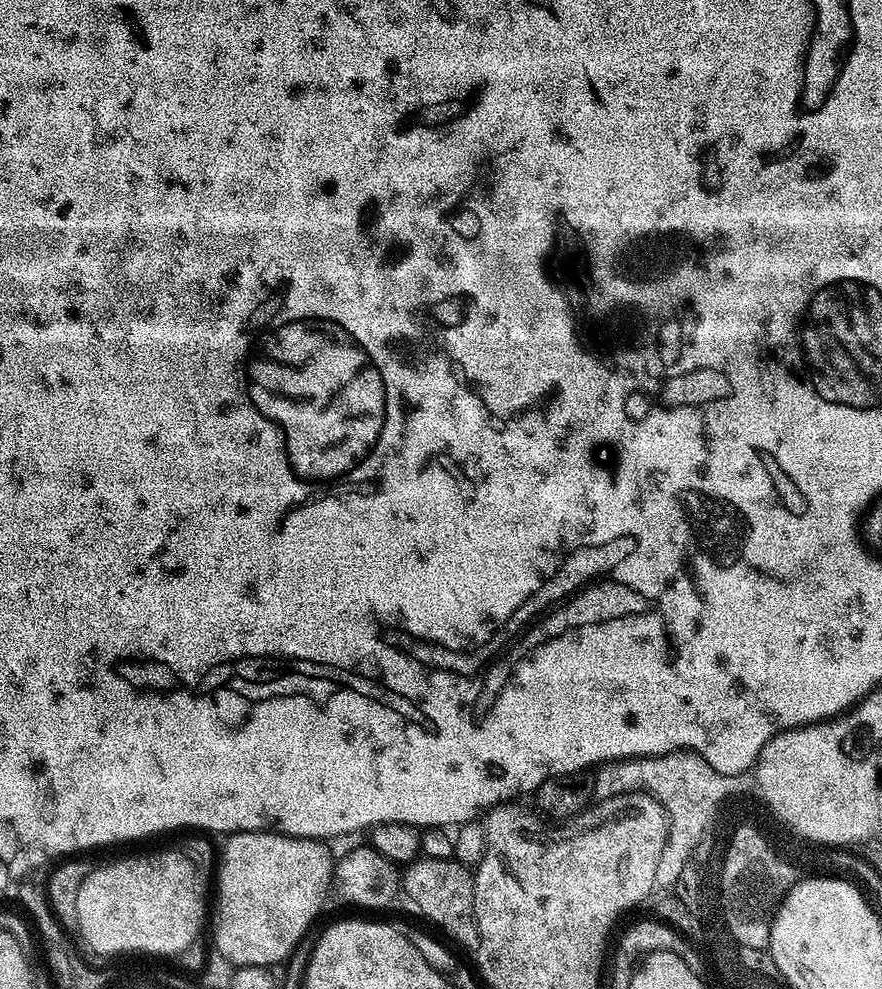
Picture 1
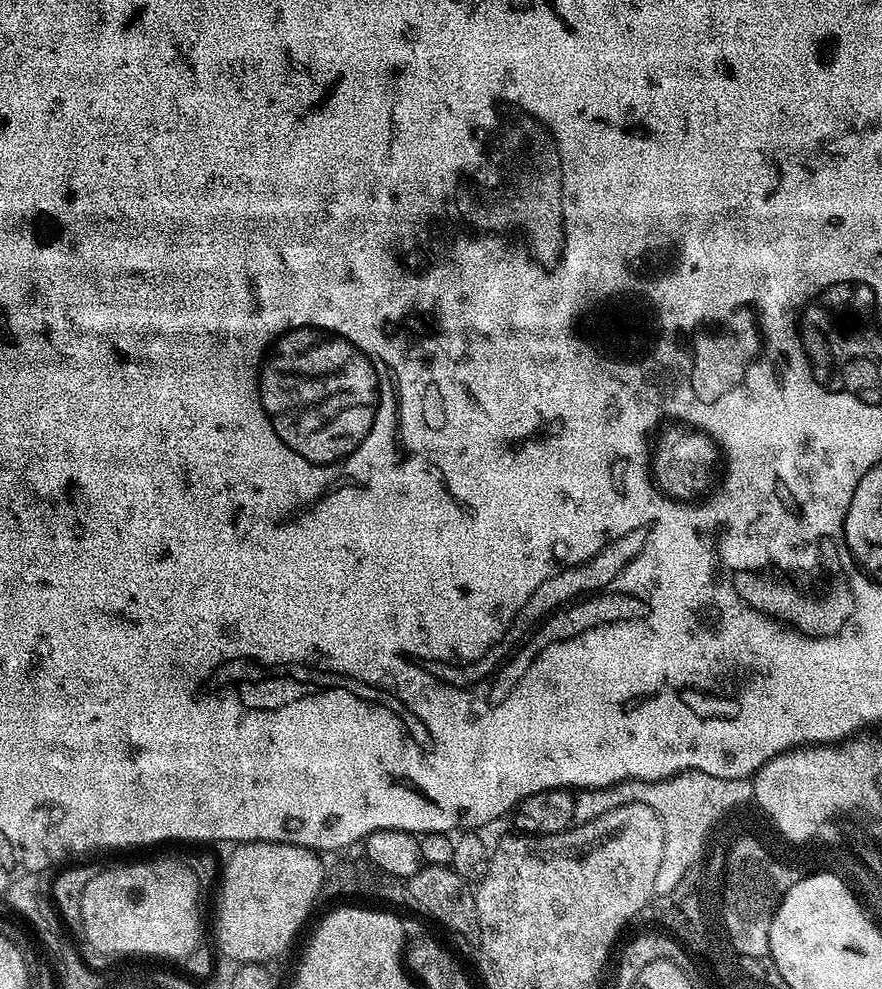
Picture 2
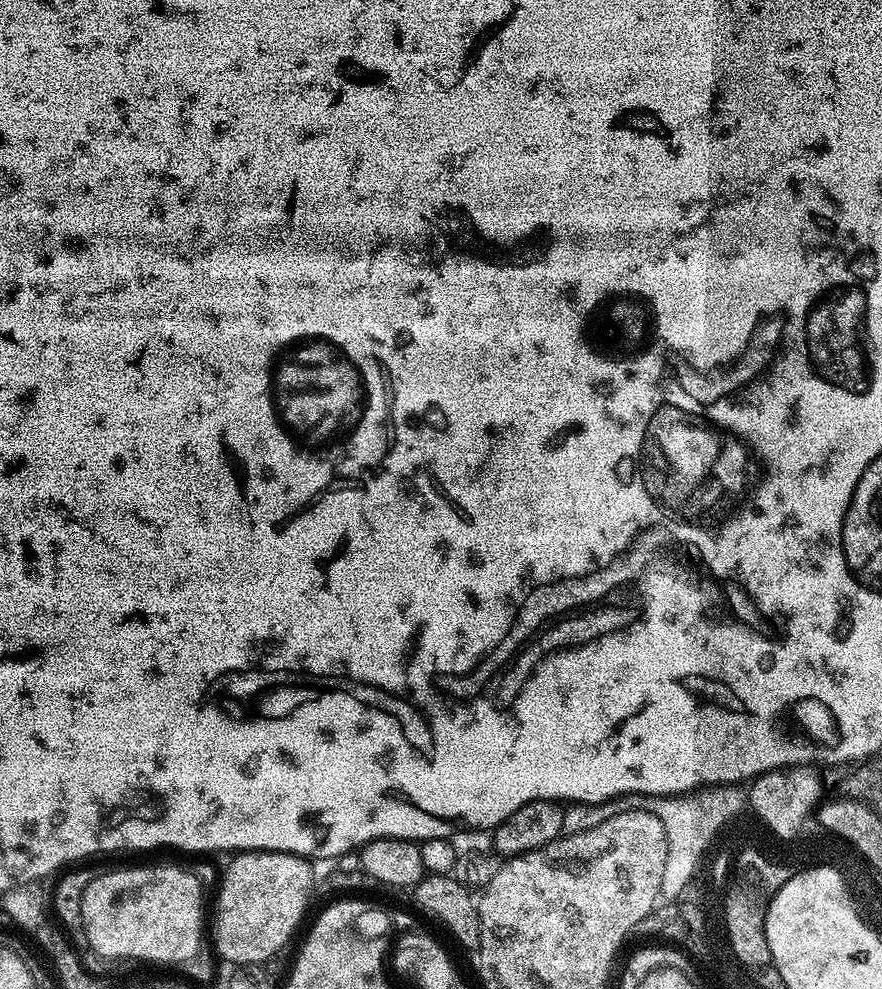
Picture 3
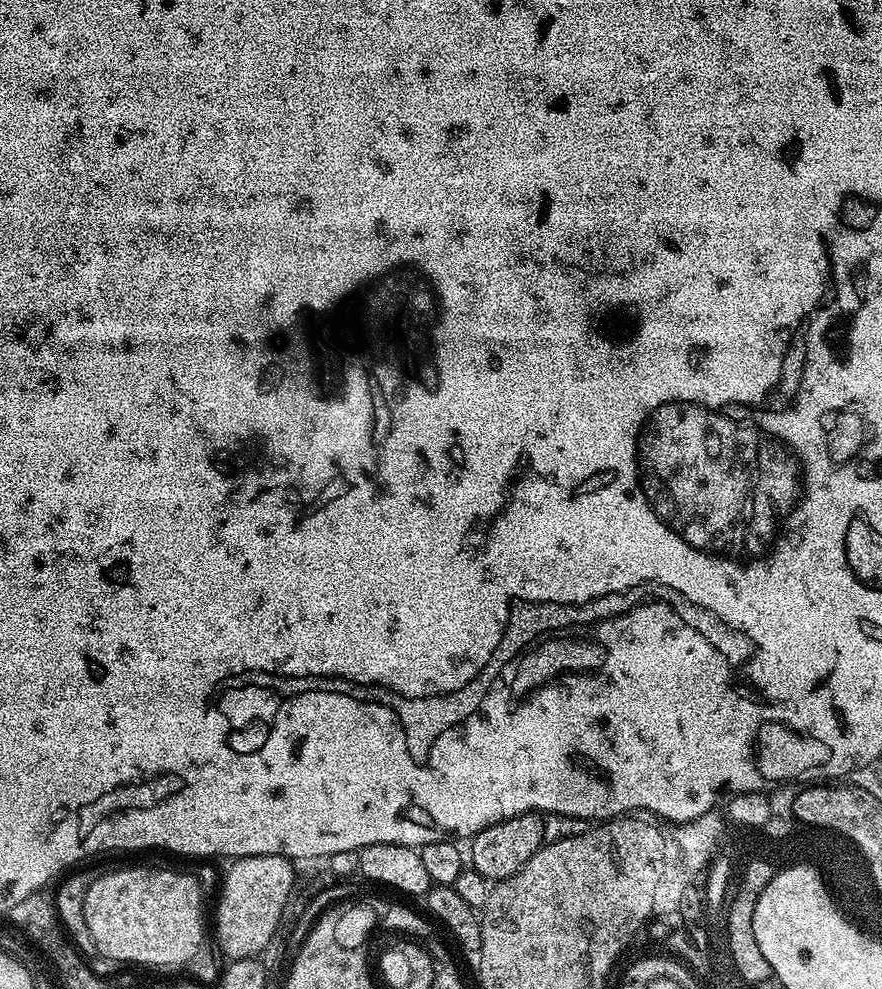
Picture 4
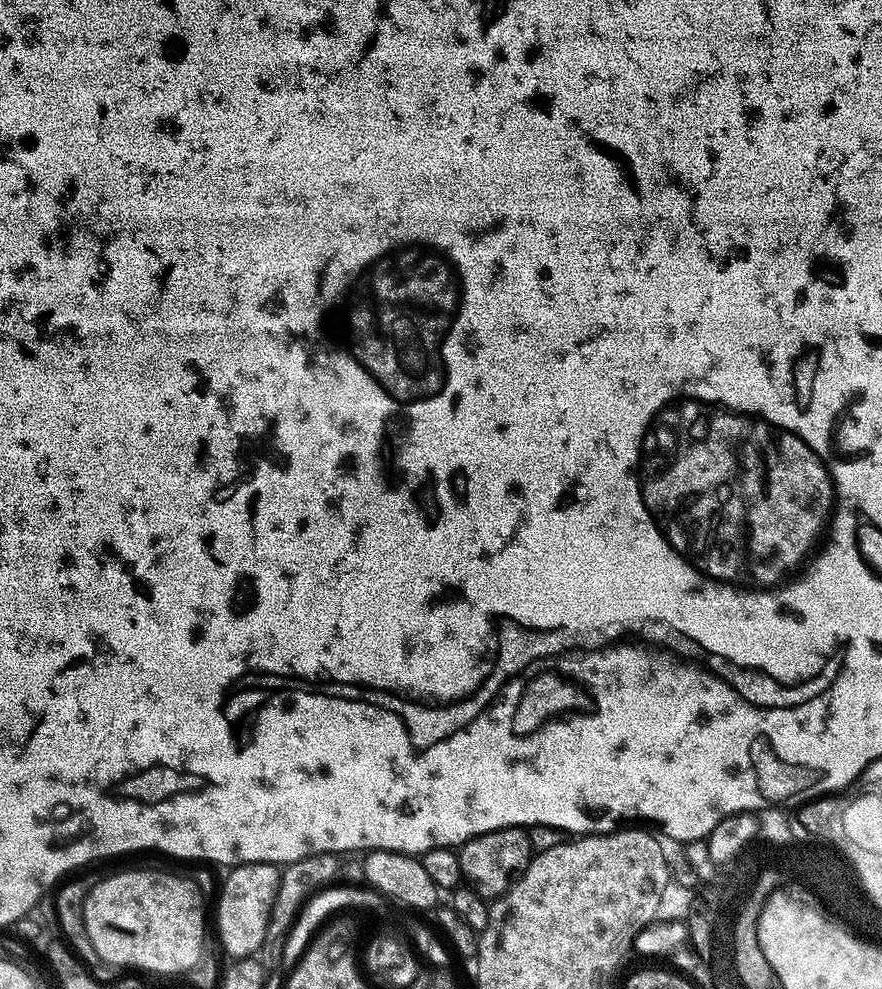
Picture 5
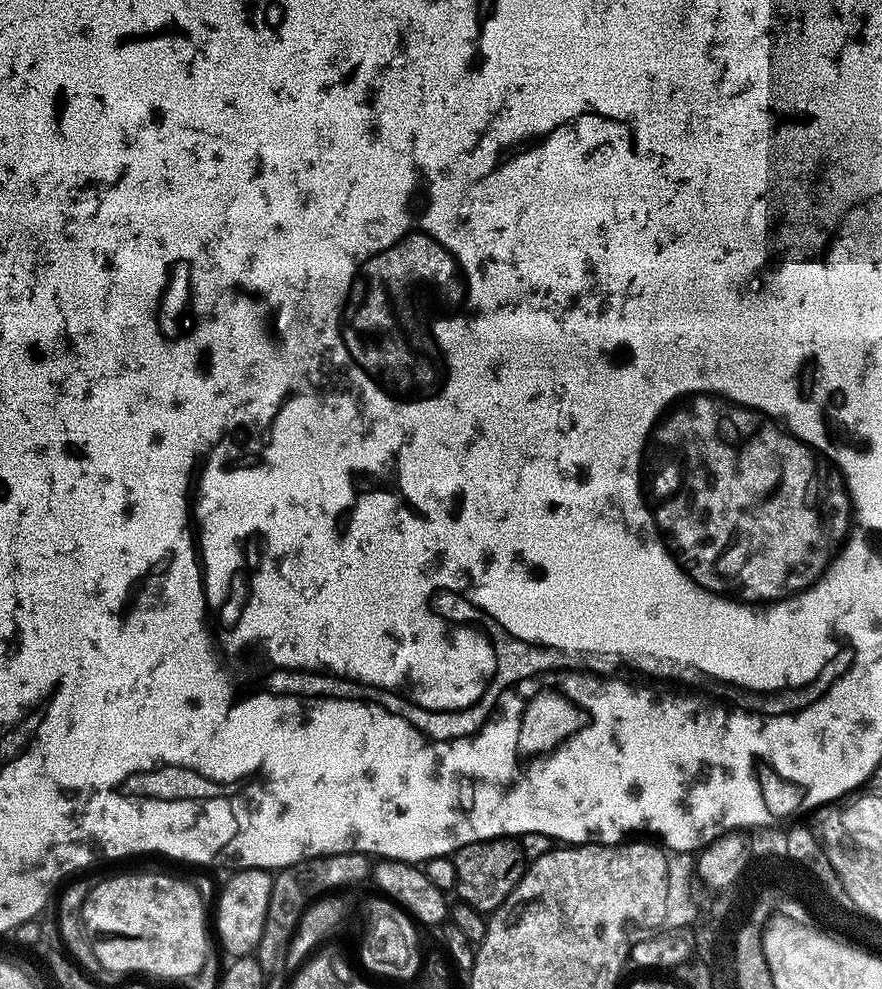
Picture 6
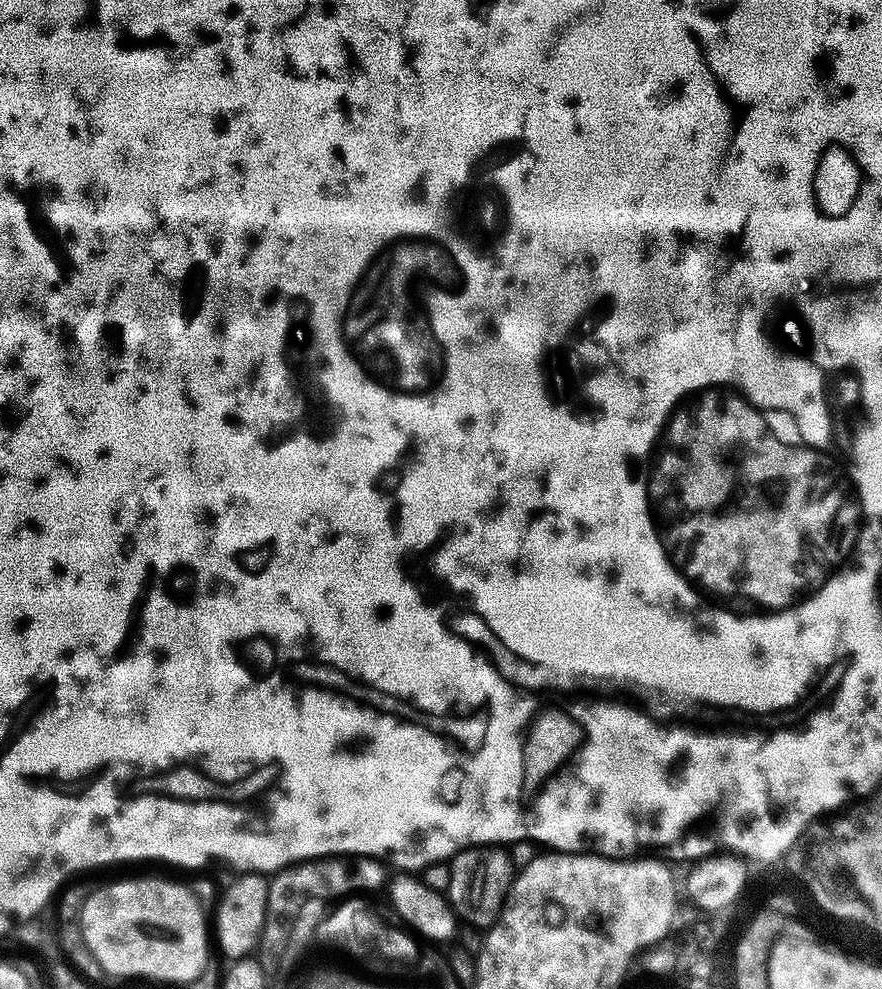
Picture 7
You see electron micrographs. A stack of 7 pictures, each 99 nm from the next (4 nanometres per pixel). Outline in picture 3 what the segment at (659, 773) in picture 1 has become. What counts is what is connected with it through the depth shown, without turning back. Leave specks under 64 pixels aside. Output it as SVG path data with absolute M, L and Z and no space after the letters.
M709 786L679 796L617 796L604 804L568 804L562 814L561 833L573 836L582 834L582 830L594 830L598 822L606 822L606 818L610 818L615 812L630 812L633 809L649 812L654 818L658 818L658 822L662 822L662 826L667 827L671 839L671 856L666 857L666 870L662 870L662 878L664 891L676 896L676 892L685 887L684 880L691 880L695 867L698 866L700 850L704 848L712 832L739 808L739 790L736 786Z

